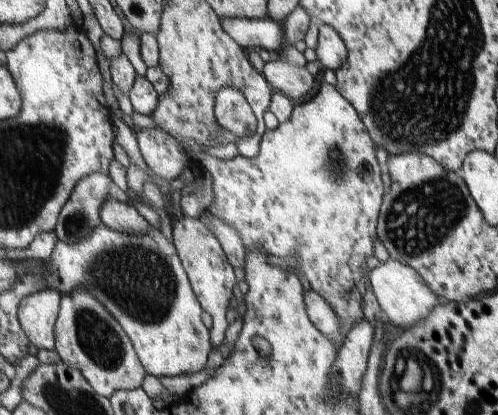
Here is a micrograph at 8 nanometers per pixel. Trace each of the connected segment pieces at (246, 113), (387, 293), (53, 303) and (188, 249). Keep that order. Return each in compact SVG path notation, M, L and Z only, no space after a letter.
M221 88L217 92L214 110L217 122L240 138L257 132L258 117L247 97L239 89Z
M391 259L385 260L371 271L370 284L383 310L385 321L405 330L409 330L409 326L419 324L421 320L425 322L425 316L441 301L439 296L435 296L435 292L431 292L431 288L415 269Z
M47 287L21 300L19 320L37 349L56 350L56 323L61 306L62 293L57 288Z
M184 217L178 220L173 227L172 240L177 247L177 252L187 270L187 274L190 276L191 284L194 285L199 302L212 317L213 325L210 330L212 344L214 347L221 346L227 338L227 328L229 328L229 320L227 320L229 302L231 302L233 296L238 296L236 285L238 279L235 268L233 268L218 237L207 228L207 225L200 218Z

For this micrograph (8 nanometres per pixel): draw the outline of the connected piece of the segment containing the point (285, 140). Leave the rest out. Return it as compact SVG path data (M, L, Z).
M323 81L317 95L295 105L287 122L280 123L276 129L267 129L255 158L240 154L232 159L221 159L203 152L199 154L199 162L214 180L215 200L210 207L211 214L231 224L241 234L246 252L263 248L291 274L307 278L311 289L319 292L335 310L347 338L353 326L366 319L365 309L361 308L367 292L362 265L367 256L374 256L383 195L387 194L376 142L354 104L341 96L334 85Z

